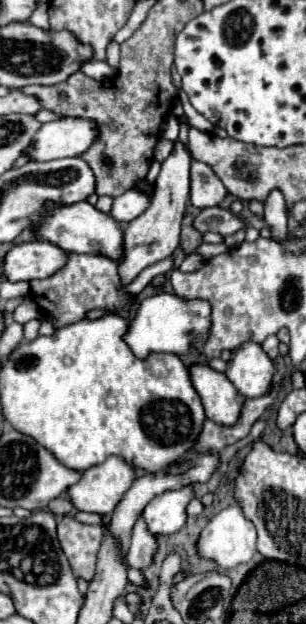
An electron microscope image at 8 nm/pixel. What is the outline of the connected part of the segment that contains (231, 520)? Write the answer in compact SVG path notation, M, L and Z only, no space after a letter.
M233 504L233 506L223 508L219 514L215 514L209 520L209 524L203 528L203 532L199 536L197 552L203 558L215 560L221 568L235 568L235 566L243 564L243 562L249 562L255 556L255 552L257 552L255 540L257 540L257 534L255 534L253 522L245 518L239 504Z

